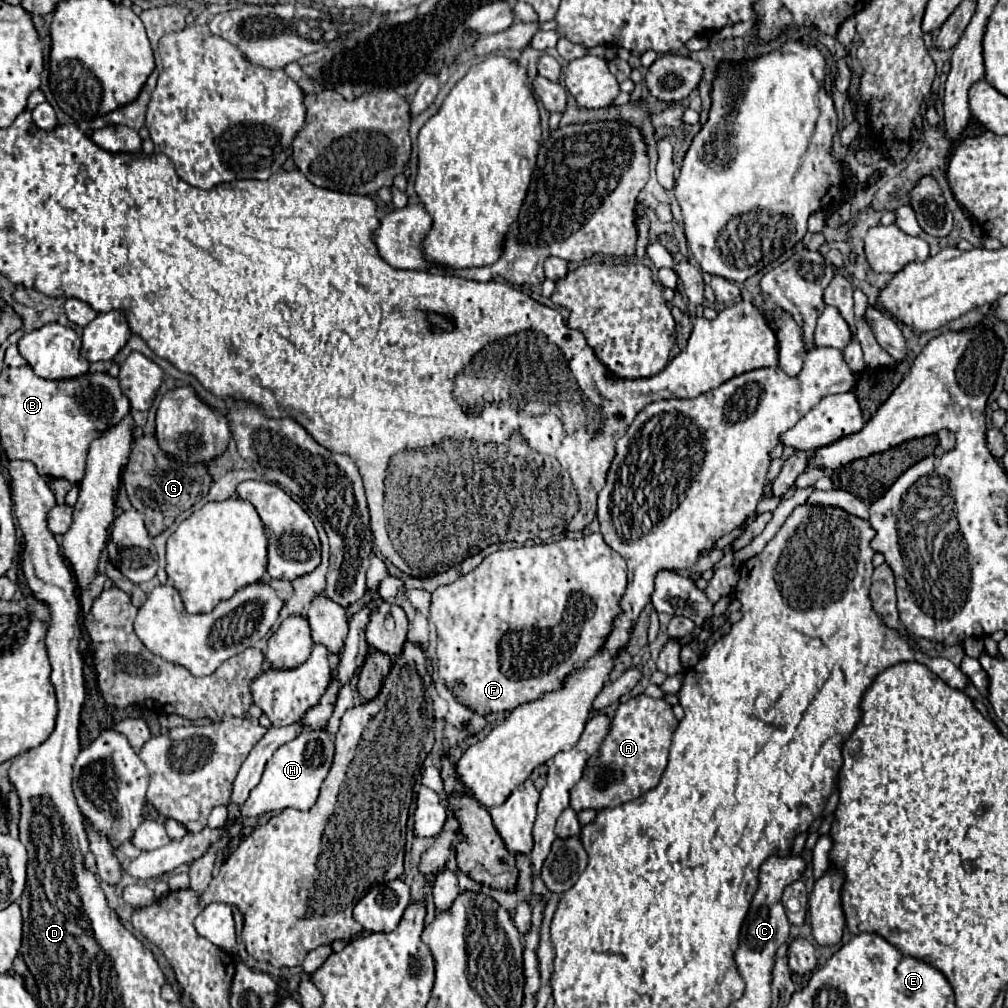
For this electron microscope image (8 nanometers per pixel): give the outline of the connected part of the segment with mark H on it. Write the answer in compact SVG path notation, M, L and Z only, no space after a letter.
M308 730L298 734L298 738L280 746L274 752L274 756L266 762L262 780L244 802L242 814L260 816L266 812L280 812L284 808L310 810L332 766L332 758L334 758L334 736L330 736L326 730Z

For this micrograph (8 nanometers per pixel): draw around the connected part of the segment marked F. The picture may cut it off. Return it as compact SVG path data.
M588 534L578 540L564 538L554 544L538 544L538 546L522 546L522 548L510 548L510 550L500 550L482 560L478 568L468 572L466 576L460 576L454 584L440 586L432 594L432 604L430 604L430 620L436 624L438 632L438 672L440 678L444 680L446 688L454 694L458 702L464 702L472 712L480 716L488 716L494 712L504 712L512 710L524 702L540 698L548 690L558 690L560 682L566 674L582 666L588 658L592 658L600 648L602 640L610 634L612 630L612 620L620 612L620 598L626 588L626 562L624 558L614 552L610 546L606 546L602 534Z

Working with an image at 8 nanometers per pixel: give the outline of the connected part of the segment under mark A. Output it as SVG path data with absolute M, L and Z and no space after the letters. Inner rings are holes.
M645 694L628 698L618 706L612 718L612 728L602 742L596 758L590 758L580 782L570 790L570 808L582 810L604 810L626 804L648 790L652 790L668 764L668 750L678 720L672 706L664 700L653 699Z

